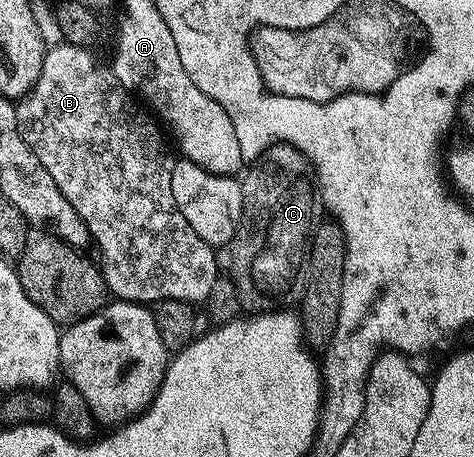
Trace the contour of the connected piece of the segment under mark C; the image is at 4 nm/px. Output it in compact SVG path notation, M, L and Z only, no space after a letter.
M280 144L267 149L245 173L246 178L241 178L240 181L242 218L238 220L238 226L229 243L217 250L218 267L224 277L235 285L241 308L247 314L286 311L297 306L304 295L314 233L324 217L314 165L296 147Z

